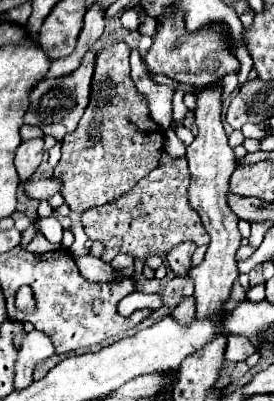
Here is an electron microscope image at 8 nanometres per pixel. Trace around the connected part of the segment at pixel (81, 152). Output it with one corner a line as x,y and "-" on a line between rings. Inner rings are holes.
120,40
108,44
96,54
90,102
82,114
82,120
78,122
78,128
72,134
66,134
66,138
62,140
62,158
54,168
54,178
60,178
64,182
62,194
72,212
86,212
88,208
104,206
128,194
146,174
150,174
158,166
160,154
164,150
164,130
152,120
148,100
136,90
136,84
130,78
128,56
130,46

